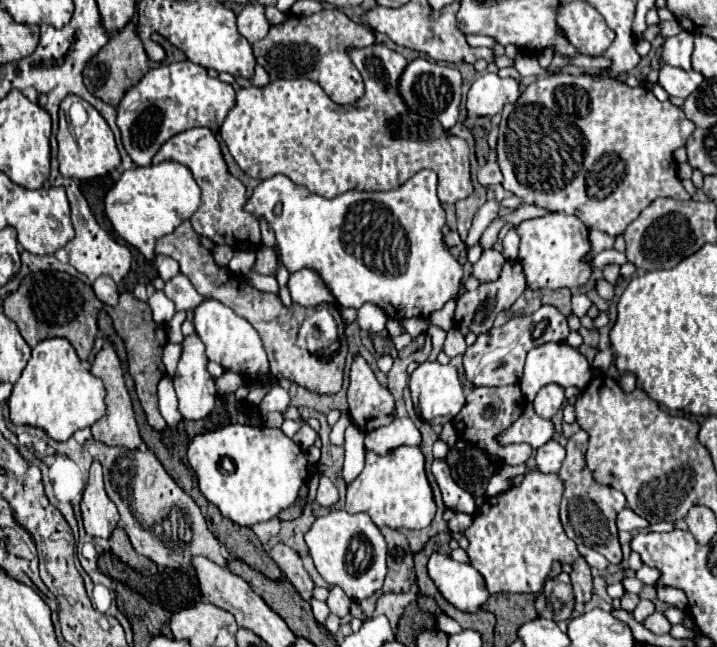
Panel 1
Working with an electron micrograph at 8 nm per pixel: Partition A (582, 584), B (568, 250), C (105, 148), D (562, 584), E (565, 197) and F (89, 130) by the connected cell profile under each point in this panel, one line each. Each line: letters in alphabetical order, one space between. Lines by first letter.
A
B
C F
D
E

